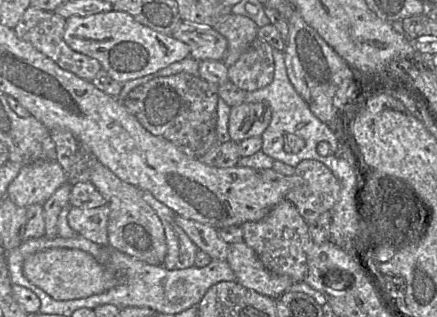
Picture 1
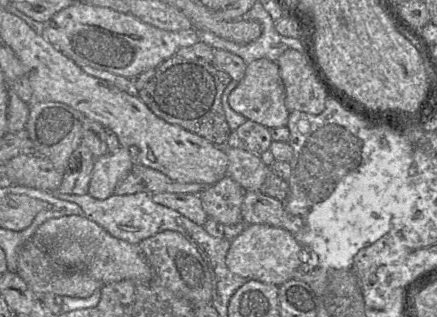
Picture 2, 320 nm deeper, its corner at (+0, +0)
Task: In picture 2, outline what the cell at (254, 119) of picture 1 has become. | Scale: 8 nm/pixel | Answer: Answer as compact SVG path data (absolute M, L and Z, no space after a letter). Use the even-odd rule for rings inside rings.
M267 58L257 59L246 66L245 75L228 97L230 107L247 120L269 129L286 127L289 113L285 103L285 90L277 62Z

